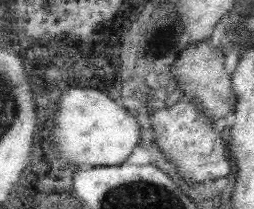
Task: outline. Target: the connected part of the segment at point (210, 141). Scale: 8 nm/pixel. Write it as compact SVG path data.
M185 95L176 105L155 111L151 115L151 128L157 148L175 166L179 178L187 184L203 184L228 177L234 167L227 148L227 132L218 134L213 122Z

